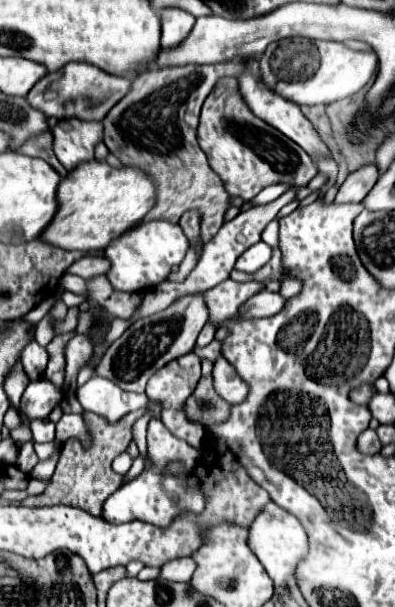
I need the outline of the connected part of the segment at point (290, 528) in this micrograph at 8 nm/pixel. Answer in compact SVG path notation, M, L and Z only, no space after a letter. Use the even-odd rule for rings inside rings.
M267 503L249 527L249 547L265 567L267 575L273 579L275 589L287 587L287 581L295 577L297 563L301 563L301 559L307 555L307 543L309 539L301 527L301 521L297 521L295 515L289 515L275 503Z

